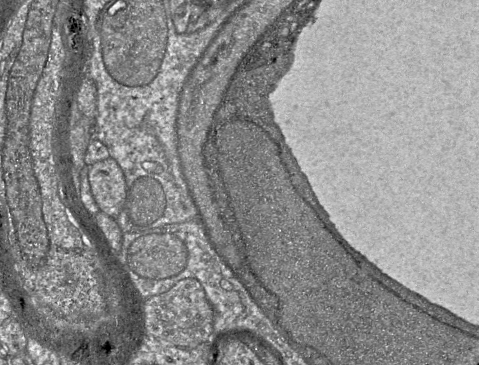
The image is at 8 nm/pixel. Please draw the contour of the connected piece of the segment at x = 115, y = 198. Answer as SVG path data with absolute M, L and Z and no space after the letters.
M111 157L92 164L89 182L100 211L116 220L127 198L126 180L120 165Z

